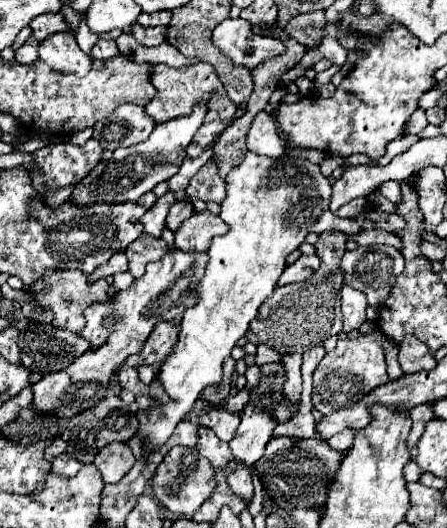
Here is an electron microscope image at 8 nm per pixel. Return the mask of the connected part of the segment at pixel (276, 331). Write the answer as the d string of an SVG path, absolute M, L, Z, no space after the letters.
M324 232L316 242L316 254L320 258L318 272L310 280L278 286L272 296L264 300L258 308L256 320L252 320L250 330L258 336L260 344L284 354L304 354L306 350L322 344L328 336L342 332L342 312L340 312L340 290L344 286L344 276L340 270L342 254L346 252L346 234Z

